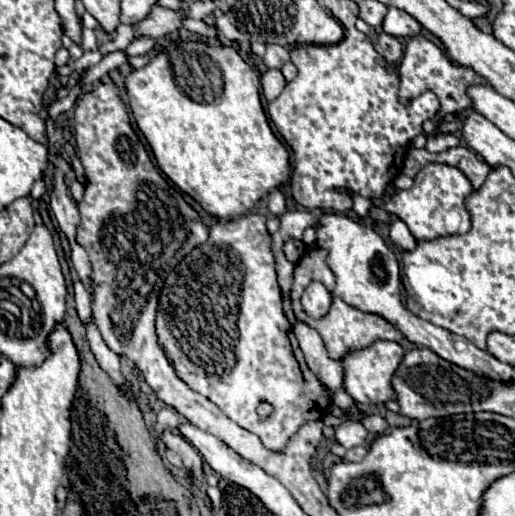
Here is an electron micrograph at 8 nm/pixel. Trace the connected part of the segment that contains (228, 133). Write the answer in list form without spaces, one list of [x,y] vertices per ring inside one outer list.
[[[186,43],[176,47],[178,85],[172,69],[174,49],[166,49],[146,67],[126,77],[126,91],[136,125],[148,139],[160,170],[214,217],[234,219],[248,213],[270,189],[290,179],[290,155],[272,133],[260,103],[260,71],[248,65],[234,47]]]

